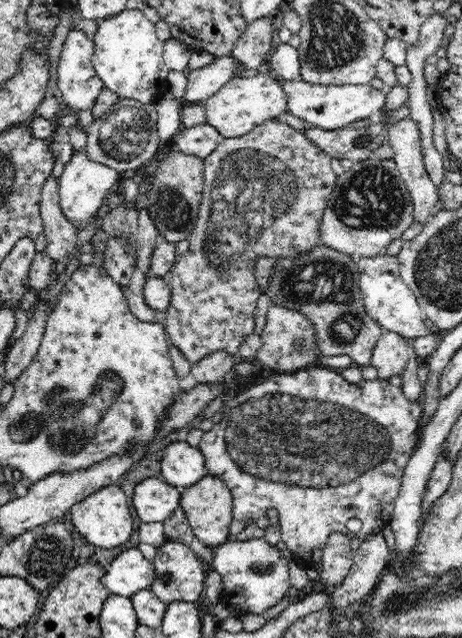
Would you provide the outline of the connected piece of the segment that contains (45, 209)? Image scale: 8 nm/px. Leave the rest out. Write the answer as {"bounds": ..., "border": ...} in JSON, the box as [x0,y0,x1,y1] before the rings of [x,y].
{"bounds":[40,177,77,263],"border":[[[52,177],[43,185],[43,199],[40,203],[40,214],[43,220],[44,233],[48,243],[46,252],[55,263],[67,259],[77,243],[77,228],[66,220],[60,210],[58,182]]]}

